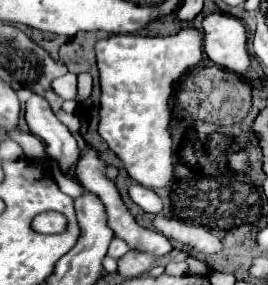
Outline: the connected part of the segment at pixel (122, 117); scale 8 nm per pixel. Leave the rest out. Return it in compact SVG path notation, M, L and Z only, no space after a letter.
M197 27L181 29L171 37L143 37L143 35L111 35L95 45L97 67L101 75L101 111L99 111L99 135L107 141L109 149L125 163L127 173L149 189L165 187L175 177L171 159L171 121L173 121L173 97L177 83L189 69L203 61L201 33Z

